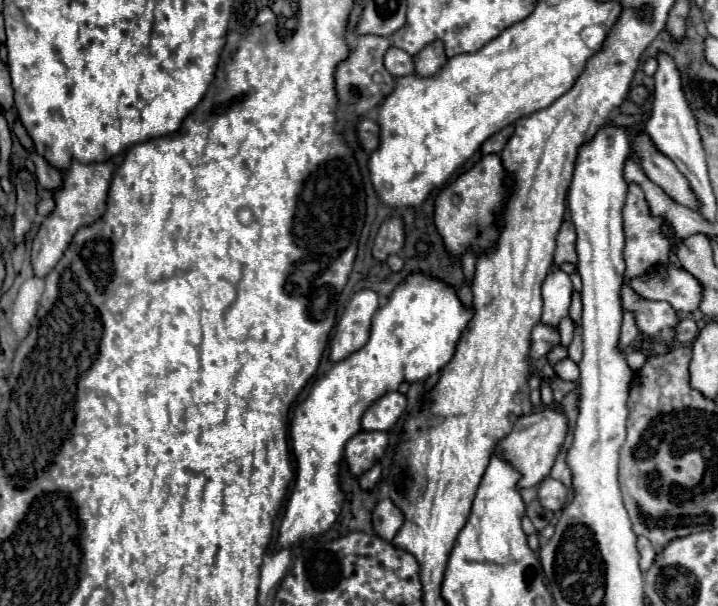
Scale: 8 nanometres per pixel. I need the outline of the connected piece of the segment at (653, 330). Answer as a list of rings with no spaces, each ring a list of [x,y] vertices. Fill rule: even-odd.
[[[622,284],[620,300],[622,300],[622,308],[634,314],[636,326],[644,334],[654,338],[656,342],[672,344],[672,332],[674,326],[678,324],[678,316],[668,302],[644,300],[640,294],[632,290],[630,284]]]

